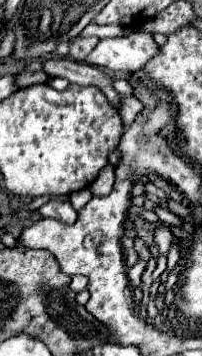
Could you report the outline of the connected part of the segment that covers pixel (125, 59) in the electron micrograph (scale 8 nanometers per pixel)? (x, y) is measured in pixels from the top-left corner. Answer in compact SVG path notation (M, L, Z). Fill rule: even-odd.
M129 33L125 37L101 39L85 61L113 71L139 71L155 55L159 55L159 45L149 33Z

